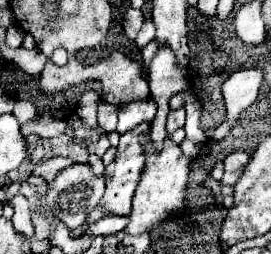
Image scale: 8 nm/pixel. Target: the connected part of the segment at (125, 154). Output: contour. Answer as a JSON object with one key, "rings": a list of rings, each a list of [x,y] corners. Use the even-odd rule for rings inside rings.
{"rings":[[[143,122],[143,124],[135,126],[133,130],[121,134],[121,142],[119,142],[119,146],[117,146],[117,158],[113,160],[113,164],[107,166],[107,190],[105,190],[105,196],[103,196],[103,200],[87,214],[87,218],[85,218],[82,225],[70,230],[72,237],[81,236],[90,226],[93,226],[99,218],[103,218],[103,216],[107,216],[107,214],[129,216],[129,212],[131,212],[131,196],[133,196],[135,186],[137,186],[137,182],[139,182],[139,174],[141,174],[141,170],[143,170],[143,148],[141,148],[141,144],[139,144],[139,134],[143,134],[143,132],[147,132],[147,130],[149,130],[149,122]]]}

